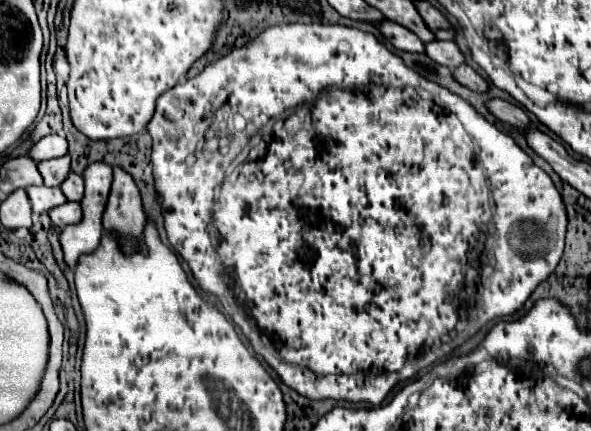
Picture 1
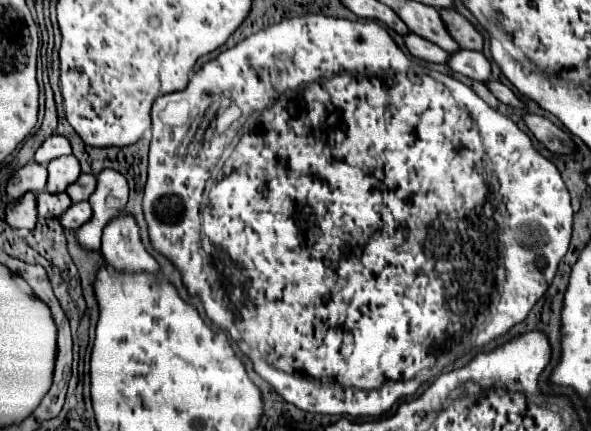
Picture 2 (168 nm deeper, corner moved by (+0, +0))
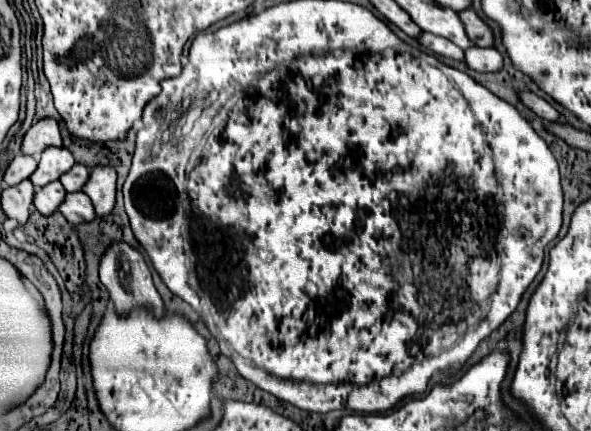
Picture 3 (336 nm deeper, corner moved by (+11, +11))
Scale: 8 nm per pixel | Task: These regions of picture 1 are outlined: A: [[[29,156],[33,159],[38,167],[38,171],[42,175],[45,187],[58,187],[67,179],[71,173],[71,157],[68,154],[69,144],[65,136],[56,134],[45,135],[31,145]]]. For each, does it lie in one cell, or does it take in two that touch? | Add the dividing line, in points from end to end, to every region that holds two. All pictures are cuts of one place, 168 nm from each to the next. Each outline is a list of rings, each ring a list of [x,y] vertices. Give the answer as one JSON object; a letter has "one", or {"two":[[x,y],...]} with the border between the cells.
{"A":{"two":[[67,154],[39,160],[36,163]]}}

